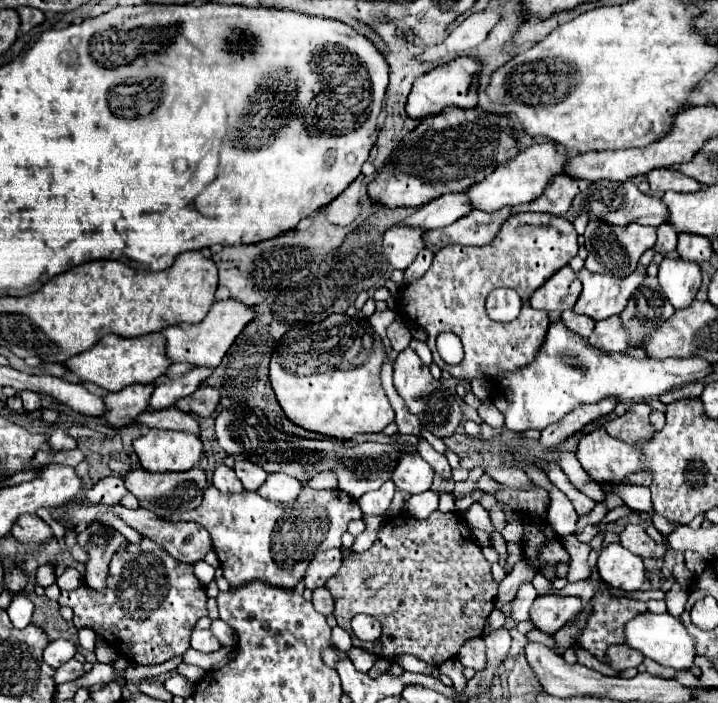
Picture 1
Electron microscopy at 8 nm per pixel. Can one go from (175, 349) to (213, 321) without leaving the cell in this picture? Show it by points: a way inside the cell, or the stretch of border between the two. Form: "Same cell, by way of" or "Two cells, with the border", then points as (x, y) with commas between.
Same cell, by way of (193, 333)

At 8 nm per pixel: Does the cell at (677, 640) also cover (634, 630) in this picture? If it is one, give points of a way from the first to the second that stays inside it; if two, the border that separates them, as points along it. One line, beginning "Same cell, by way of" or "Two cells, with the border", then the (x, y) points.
Same cell, by way of (656, 635)

